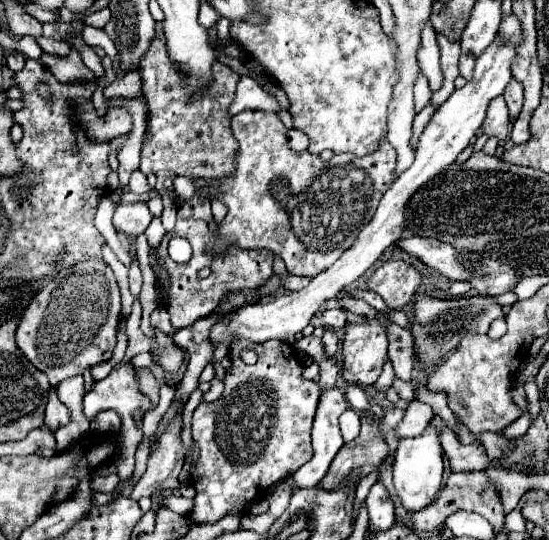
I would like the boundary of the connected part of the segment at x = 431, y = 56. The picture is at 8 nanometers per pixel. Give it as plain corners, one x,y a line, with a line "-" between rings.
429,23
423,27
421,45
417,49
417,61
421,71
429,79
429,89
435,93
443,85
443,71
439,65
439,47
435,41
435,29
431,29

